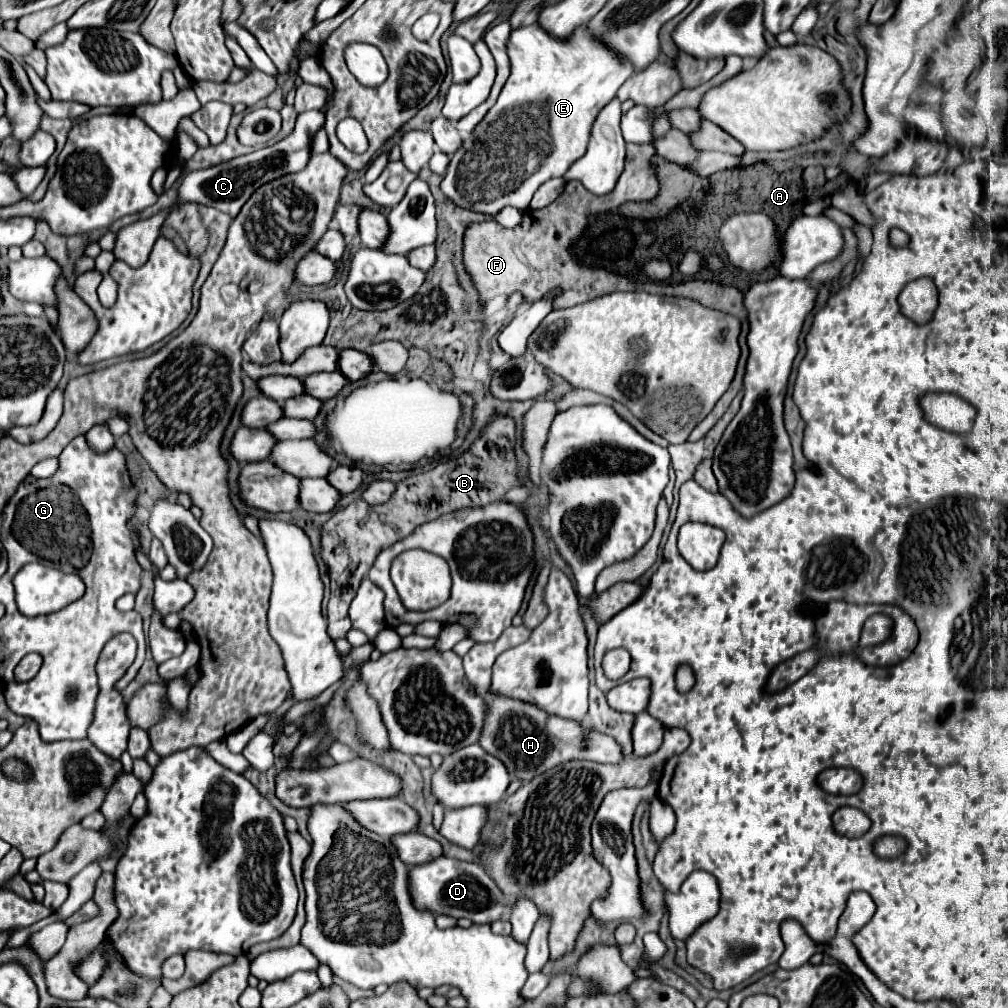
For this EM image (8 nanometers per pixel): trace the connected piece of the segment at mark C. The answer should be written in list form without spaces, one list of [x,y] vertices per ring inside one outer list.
[[[304,111],[296,117],[296,127],[294,131],[284,137],[282,141],[278,141],[272,147],[264,147],[260,151],[242,155],[242,157],[234,157],[230,161],[206,167],[206,169],[194,169],[188,171],[180,185],[178,185],[178,201],[176,205],[182,203],[200,203],[200,205],[208,205],[208,207],[216,207],[224,213],[228,213],[230,217],[238,215],[238,211],[242,209],[242,205],[246,203],[246,199],[262,185],[268,183],[272,179],[278,179],[286,173],[294,173],[300,171],[306,163],[308,163],[308,143],[310,143],[310,131],[316,131],[318,127],[324,125],[324,113],[322,111]]]

